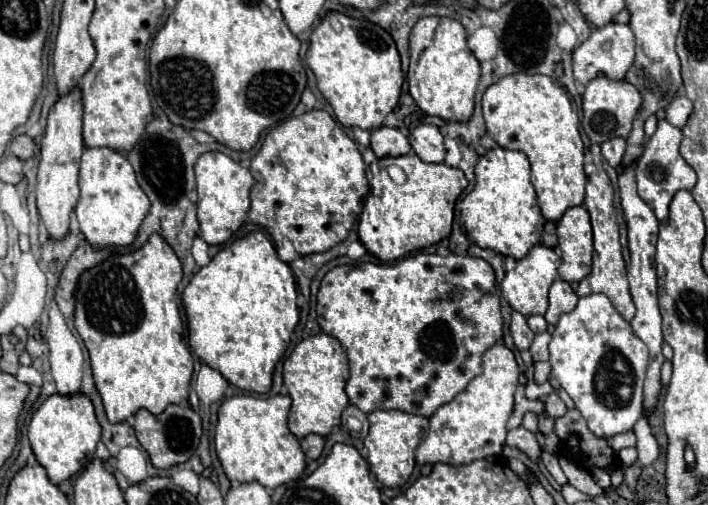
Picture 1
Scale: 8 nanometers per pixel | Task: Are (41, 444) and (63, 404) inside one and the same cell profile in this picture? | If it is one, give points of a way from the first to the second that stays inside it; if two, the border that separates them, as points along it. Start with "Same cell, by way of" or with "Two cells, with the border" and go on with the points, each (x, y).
Same cell, by way of (37, 443), (37, 424), (55, 402)

